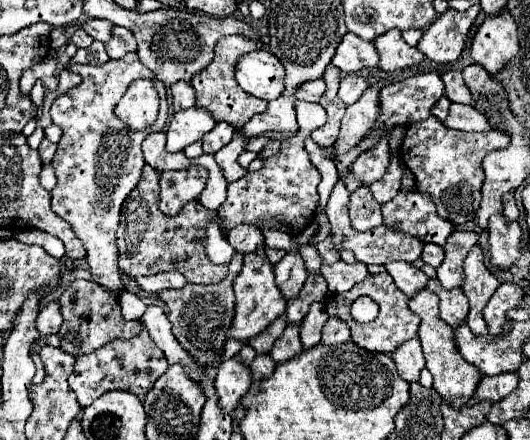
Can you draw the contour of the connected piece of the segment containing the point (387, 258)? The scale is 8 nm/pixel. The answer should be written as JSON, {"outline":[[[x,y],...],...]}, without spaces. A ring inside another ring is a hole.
{"outline":[[[338,180],[338,184],[334,186],[328,206],[326,206],[326,214],[330,218],[330,230],[332,230],[332,242],[334,248],[340,250],[352,250],[356,260],[366,262],[366,264],[388,264],[392,260],[404,260],[404,262],[414,262],[422,256],[422,248],[424,242],[420,242],[418,238],[408,238],[408,234],[400,234],[400,230],[388,230],[388,226],[378,226],[366,232],[358,232],[352,228],[350,218],[348,218],[348,196],[350,192],[344,188],[344,184]]]}

